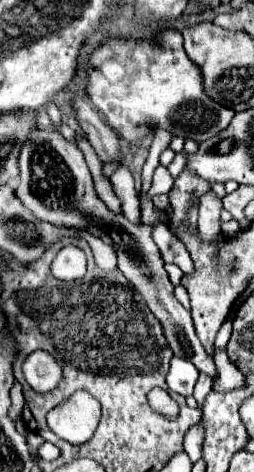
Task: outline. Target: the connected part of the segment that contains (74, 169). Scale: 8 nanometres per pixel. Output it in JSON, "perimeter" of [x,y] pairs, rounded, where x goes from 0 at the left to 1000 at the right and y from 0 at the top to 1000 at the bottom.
{"perimeter":[[[134,271],[110,284],[110,297],[79,314],[79,394],[94,394],[94,415],[71,411],[87,432],[157,466],[244,479],[346,483],[354,496],[402,504],[409,517],[433,517],[465,538],[465,568],[528,606],[528,614],[567,631],[598,665],[638,686],[638,703],[654,712],[661,733],[685,754],[748,758],[748,767],[803,792],[843,797],[843,763],[819,754],[764,703],[748,661],[693,636],[685,606],[661,597],[661,581],[646,572],[646,555],[622,521],[598,508],[598,479],[535,479],[504,470],[480,453],[449,453],[417,441],[417,432],[370,411],[370,390],[354,360],[331,343],[323,322],[244,284],[205,275]]]}

